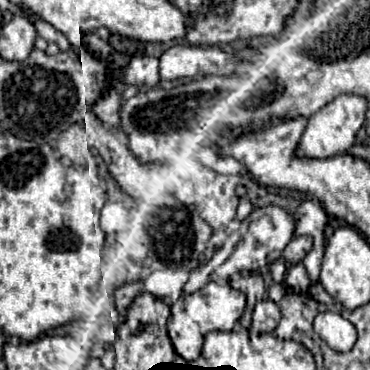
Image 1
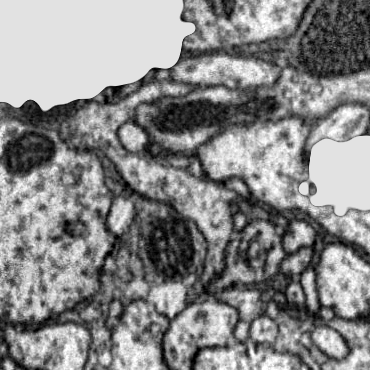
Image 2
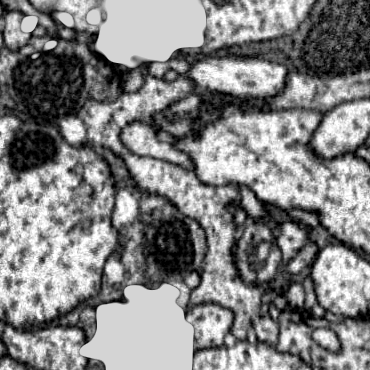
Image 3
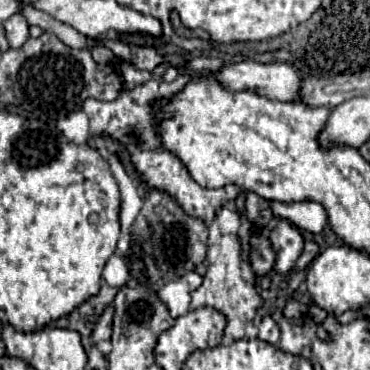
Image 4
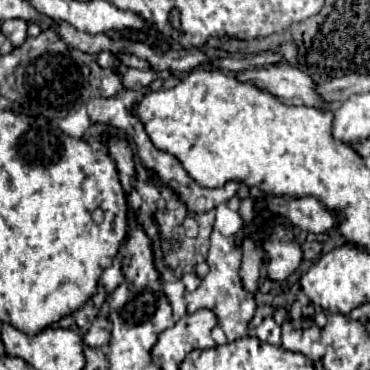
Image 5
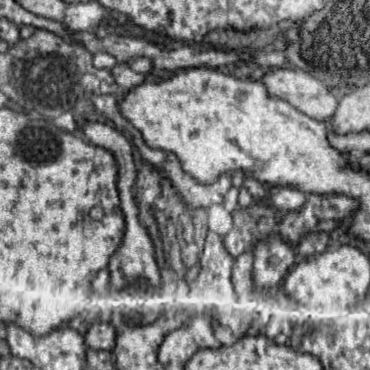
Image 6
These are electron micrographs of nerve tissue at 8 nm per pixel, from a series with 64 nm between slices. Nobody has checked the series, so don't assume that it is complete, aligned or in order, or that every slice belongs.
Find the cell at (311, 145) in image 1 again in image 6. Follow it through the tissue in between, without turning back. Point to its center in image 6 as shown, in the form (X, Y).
(357, 111)

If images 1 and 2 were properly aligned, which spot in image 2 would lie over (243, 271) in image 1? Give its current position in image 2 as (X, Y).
(239, 285)

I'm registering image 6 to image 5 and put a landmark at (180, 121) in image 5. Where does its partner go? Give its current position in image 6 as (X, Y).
(174, 120)

